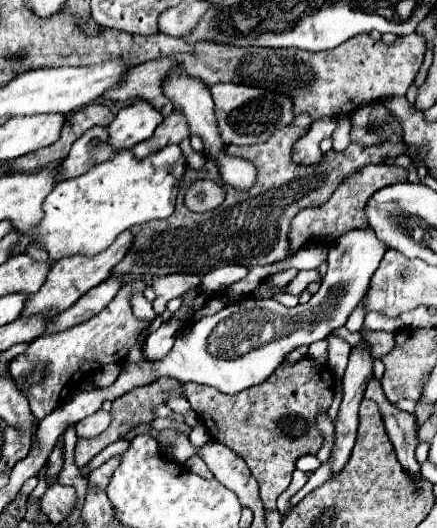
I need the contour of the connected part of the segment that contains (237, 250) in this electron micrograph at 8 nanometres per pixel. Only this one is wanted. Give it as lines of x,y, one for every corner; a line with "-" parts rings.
382,123
374,127
382,137
384,143
374,147
360,147
360,145
348,145
344,153
328,151
324,159
318,165
296,165
292,163
292,143
298,141
308,129
288,125
272,139
260,145
228,145
226,153
234,157
242,157
250,161
256,167
256,183
248,191
236,191
228,187
218,173
218,167
212,159
206,157
206,165
196,171
186,167
184,179
212,179
220,183
226,189
226,201
208,213
192,213
182,203
182,195
176,199
176,211
166,219
150,221
140,227
132,227
134,233
132,247
128,249
128,255
112,269
116,275
126,277
140,277
140,275
172,275
172,273
196,273
206,275
214,271
216,267
224,265
244,265
244,267
256,267
256,265
270,265
274,261
282,261
290,255
290,243
288,243
288,231
292,217
306,209
306,207
318,207
326,203
334,189
352,173
364,169
370,163
382,163
384,157
398,157
404,153
404,141
392,131
390,125

